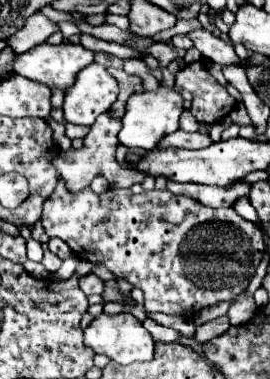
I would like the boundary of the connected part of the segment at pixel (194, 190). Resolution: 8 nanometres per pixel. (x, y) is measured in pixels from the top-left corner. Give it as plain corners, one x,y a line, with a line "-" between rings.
167,182
167,190
173,194
187,194
195,198
197,202
211,206
211,208
221,208
221,206
233,206
241,196
249,196
249,186
247,182
235,182
231,188
219,188
219,186
203,186
203,184
179,184
179,182

